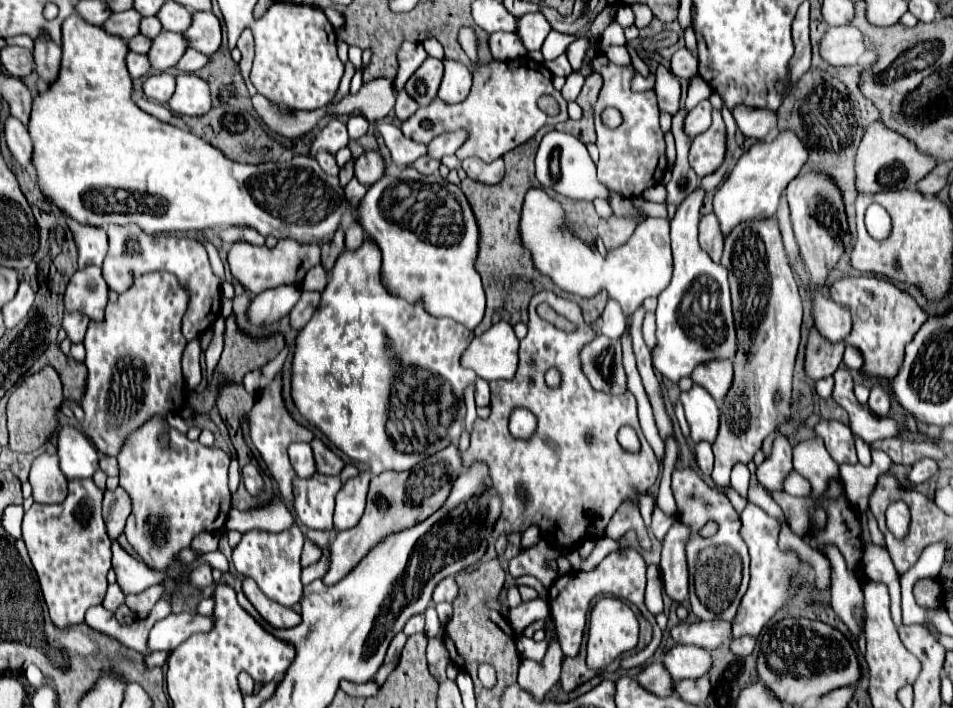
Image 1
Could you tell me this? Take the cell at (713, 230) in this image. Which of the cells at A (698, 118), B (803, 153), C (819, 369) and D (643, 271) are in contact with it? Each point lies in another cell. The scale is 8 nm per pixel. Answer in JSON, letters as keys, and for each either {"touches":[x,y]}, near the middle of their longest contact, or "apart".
{"A":"apart","B":{"touches":[719,224]},"C":"apart","D":"apart"}

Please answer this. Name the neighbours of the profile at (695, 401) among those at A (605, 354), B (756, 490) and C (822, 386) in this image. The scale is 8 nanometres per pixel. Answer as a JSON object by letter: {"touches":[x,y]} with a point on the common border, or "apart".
{"A":"apart","B":"apart","C":"apart"}

